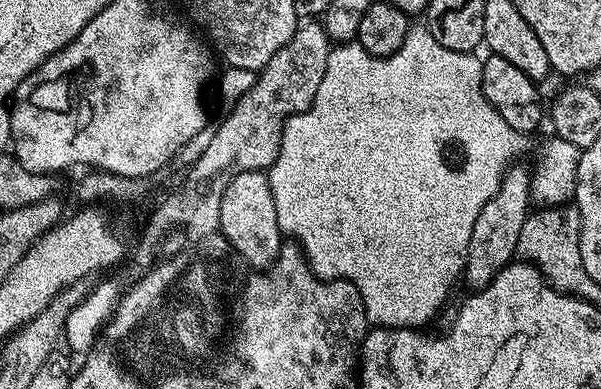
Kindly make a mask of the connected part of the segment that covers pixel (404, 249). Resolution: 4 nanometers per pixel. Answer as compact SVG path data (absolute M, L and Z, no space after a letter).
M410 26L403 45L394 55L386 59L367 53L355 41L332 48L327 57L327 73L323 73L323 85L315 93L311 109L291 117L285 122L283 141L279 157L269 168L271 197L275 201L278 224L286 236L294 235L304 256L309 260L310 269L321 279L347 279L359 289L365 306L365 316L370 324L396 329L419 329L428 319L437 315L437 310L445 303L449 290L462 278L467 245L471 241L471 229L475 229L475 217L483 213L483 205L495 197L495 193L505 180L507 172L514 166L513 158L521 151L526 136L511 129L497 110L487 101L481 88L481 64L476 54L467 51L452 51L441 47L430 33L428 26Z

